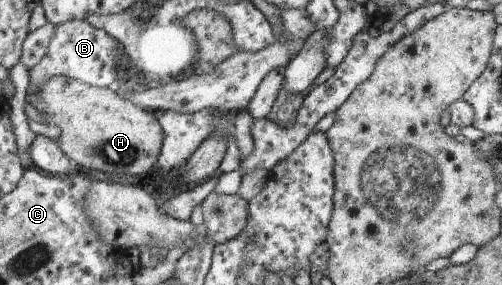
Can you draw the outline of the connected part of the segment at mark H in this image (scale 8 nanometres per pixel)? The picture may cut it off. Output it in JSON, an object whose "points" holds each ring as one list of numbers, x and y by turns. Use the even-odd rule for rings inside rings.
{"points":[[61,74,53,76,49,82,45,82,41,86,33,84,33,80,30,80,26,99,39,113,45,116,47,125,60,128,61,135,55,139,55,142,58,142,67,158,77,162,81,168,111,172,111,174,144,176,156,167,165,142,163,126,153,115,153,110,142,109,133,101,121,96,116,88,99,88,99,86]]}

